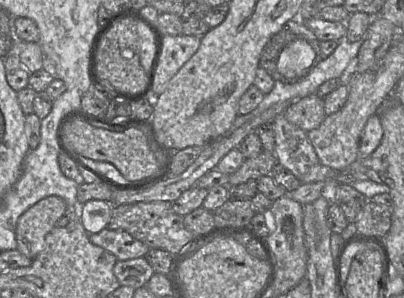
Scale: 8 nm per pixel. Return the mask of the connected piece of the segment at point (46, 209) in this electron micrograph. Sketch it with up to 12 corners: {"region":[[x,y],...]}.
{"region":[[48,196],[16,224],[17,250],[35,259],[68,207]]}

